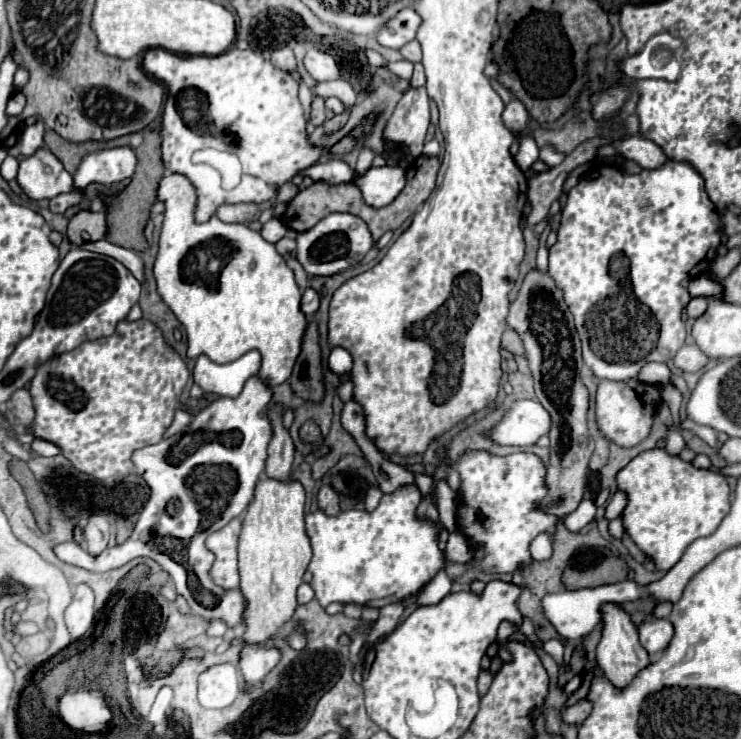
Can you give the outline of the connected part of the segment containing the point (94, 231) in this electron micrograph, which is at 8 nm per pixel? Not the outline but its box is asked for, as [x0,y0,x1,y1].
[68,211,106,245]

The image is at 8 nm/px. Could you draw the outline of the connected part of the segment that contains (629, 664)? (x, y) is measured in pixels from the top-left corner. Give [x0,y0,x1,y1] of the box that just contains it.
[596,605,652,689]

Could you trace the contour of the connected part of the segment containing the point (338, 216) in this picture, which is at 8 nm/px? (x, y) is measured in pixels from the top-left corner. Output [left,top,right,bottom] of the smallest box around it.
[296,213,372,277]

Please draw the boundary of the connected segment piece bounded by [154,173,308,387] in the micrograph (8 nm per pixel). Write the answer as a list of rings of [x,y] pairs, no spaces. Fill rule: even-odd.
[[[168,173],[160,179],[158,199],[164,203],[166,211],[158,243],[158,257],[154,263],[154,277],[160,297],[188,333],[188,357],[196,359],[198,355],[206,355],[216,363],[230,363],[244,351],[258,349],[262,355],[260,377],[264,383],[274,387],[288,381],[294,369],[294,361],[302,351],[302,337],[306,333],[308,321],[300,309],[302,291],[296,285],[294,273],[286,265],[284,257],[272,243],[264,241],[258,231],[252,231],[246,225],[224,223],[218,217],[198,225],[194,221],[196,189],[190,179],[180,173]],[[222,259],[230,259],[224,269]]]

